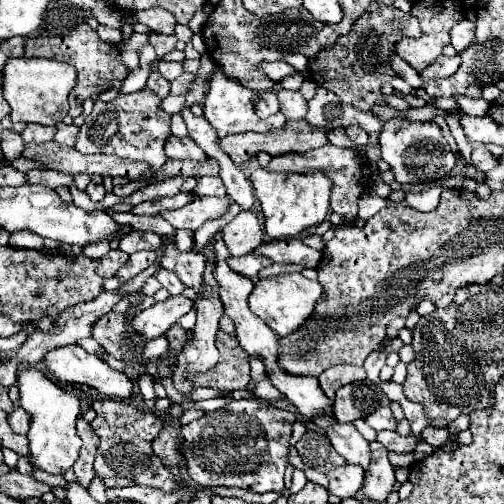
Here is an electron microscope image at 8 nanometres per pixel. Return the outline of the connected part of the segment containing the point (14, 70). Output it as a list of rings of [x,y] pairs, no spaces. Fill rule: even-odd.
[[[10,58],[2,70],[2,90],[10,104],[12,122],[36,122],[56,126],[68,114],[68,94],[76,84],[76,72],[70,64],[46,58]]]

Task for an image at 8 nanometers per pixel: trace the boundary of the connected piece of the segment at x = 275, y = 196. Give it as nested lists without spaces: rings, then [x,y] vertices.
[[[254,170],[250,176],[254,192],[262,204],[262,212],[266,218],[266,234],[274,240],[296,236],[302,230],[316,226],[326,220],[330,208],[330,190],[332,180],[326,172],[314,174],[284,174],[284,172],[270,172],[270,170]]]

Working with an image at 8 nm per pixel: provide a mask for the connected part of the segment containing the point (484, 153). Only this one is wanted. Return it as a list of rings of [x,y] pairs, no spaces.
[[[478,144],[478,146],[474,146],[474,150],[472,150],[472,162],[474,162],[474,166],[476,166],[478,170],[488,172],[490,168],[494,168],[494,166],[500,164],[500,158],[492,156],[492,154],[486,150],[486,146]]]

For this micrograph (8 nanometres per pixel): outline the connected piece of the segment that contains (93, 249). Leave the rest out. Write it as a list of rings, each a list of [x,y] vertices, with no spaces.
[[[94,242],[84,247],[84,254],[90,258],[100,258],[110,251],[110,244],[108,242]]]

